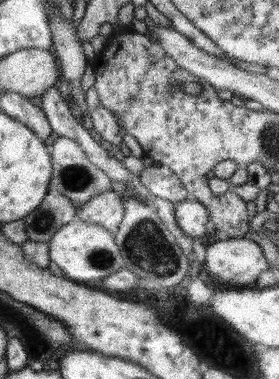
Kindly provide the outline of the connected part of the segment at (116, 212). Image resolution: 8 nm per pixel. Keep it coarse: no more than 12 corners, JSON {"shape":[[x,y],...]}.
{"shape":[[114,191],[92,197],[77,209],[86,223],[114,236],[124,218]]}

